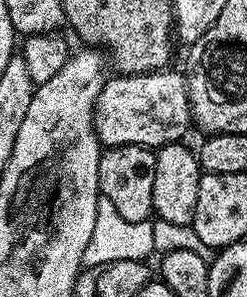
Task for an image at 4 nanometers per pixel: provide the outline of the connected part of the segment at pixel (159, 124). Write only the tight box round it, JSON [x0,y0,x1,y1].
[92,70,192,149]

